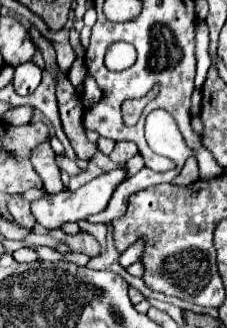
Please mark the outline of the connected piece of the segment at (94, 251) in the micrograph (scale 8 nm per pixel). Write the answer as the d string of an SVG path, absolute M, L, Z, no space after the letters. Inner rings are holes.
M82 231L82 233L76 233L76 235L68 235L68 237L64 239L64 243L70 245L72 251L84 253L84 255L88 255L88 257L96 257L96 255L100 253L98 241L96 241L92 235L84 233L84 231Z

